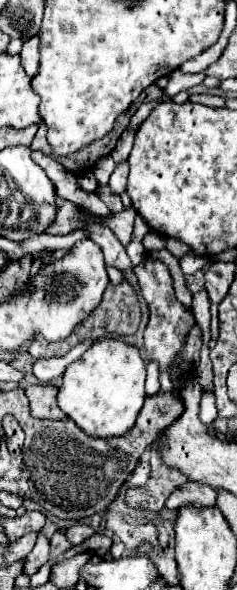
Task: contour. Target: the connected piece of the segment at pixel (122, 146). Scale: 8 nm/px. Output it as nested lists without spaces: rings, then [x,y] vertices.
[[[127,128],[127,130],[121,134],[121,138],[119,138],[115,150],[111,152],[111,156],[113,156],[113,160],[115,160],[117,164],[121,164],[123,160],[129,158],[129,152],[131,152],[131,148],[133,148],[135,132],[137,132],[137,128]]]

